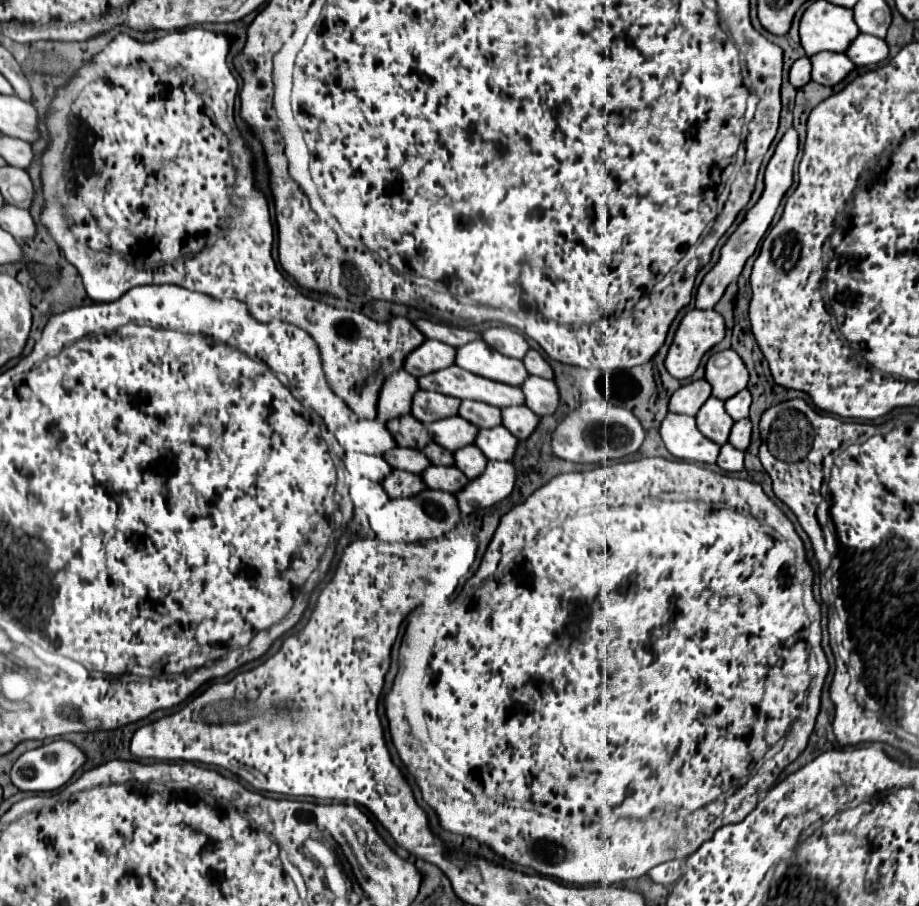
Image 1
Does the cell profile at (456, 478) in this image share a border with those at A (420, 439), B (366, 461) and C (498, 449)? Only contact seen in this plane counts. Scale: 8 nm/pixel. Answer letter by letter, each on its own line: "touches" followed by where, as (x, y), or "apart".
A: apart
B: apart
C: apart

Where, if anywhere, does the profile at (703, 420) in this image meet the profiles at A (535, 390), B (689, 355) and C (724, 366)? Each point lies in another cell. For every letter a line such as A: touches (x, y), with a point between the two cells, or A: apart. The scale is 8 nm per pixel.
A: apart
B: apart
C: touches (717, 397)

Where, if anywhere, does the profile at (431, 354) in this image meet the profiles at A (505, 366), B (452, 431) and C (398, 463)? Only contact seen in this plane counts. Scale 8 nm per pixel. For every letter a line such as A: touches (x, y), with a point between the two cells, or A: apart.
A: touches (455, 356)
B: apart
C: apart

